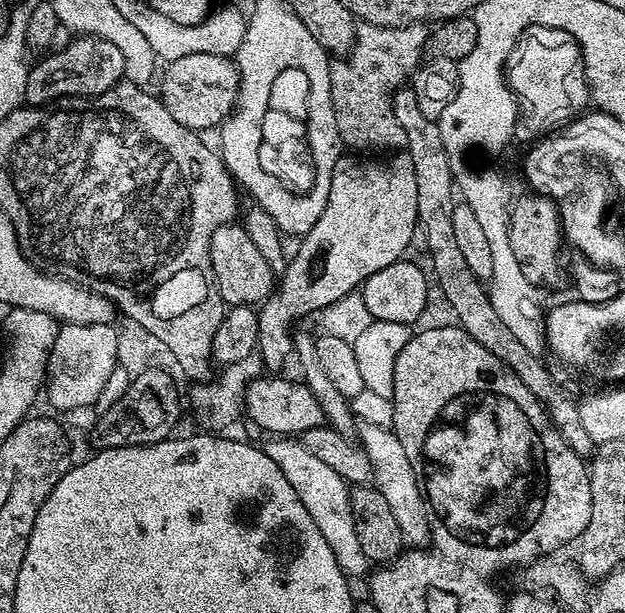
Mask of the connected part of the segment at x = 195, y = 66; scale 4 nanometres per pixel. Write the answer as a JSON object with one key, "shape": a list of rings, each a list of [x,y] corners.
{"shape":[[[186,54],[186,58],[173,60],[165,68],[168,69],[164,72],[158,99],[164,103],[166,110],[170,110],[170,118],[174,118],[174,122],[193,130],[216,130],[232,115],[236,100],[240,97],[240,71],[236,68],[235,59],[218,54]]]}

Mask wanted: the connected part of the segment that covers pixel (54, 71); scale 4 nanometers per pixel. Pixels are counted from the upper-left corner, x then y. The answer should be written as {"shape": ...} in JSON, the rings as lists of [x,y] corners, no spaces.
{"shape":[[[80,34],[72,38],[65,48],[51,52],[47,53],[49,56],[45,60],[40,60],[37,64],[35,61],[29,67],[24,95],[29,105],[48,106],[61,98],[73,96],[93,98],[125,79],[122,54],[118,51],[118,46],[114,46],[114,42],[106,42],[106,38]]]}

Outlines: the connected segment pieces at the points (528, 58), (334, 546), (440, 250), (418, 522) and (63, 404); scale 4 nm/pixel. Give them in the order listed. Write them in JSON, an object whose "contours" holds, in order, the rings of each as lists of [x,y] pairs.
{"contours":[[[[536,22],[526,26],[520,39],[516,41],[514,50],[508,55],[506,75],[519,109],[514,133],[516,140],[531,141],[533,138],[543,138],[553,130],[575,120],[589,107],[588,80],[584,77],[584,52],[580,49],[580,43],[574,38],[574,34],[570,34],[570,30],[559,29],[557,24]]],[[[268,438],[262,444],[264,453],[274,462],[278,462],[278,470],[286,474],[286,482],[294,486],[294,494],[306,506],[310,518],[314,518],[314,526],[322,530],[322,538],[330,546],[338,566],[349,578],[360,576],[364,571],[367,573],[370,568],[370,561],[362,552],[361,543],[358,542],[357,531],[354,528],[354,517],[350,506],[350,486],[331,466],[319,460],[306,446],[296,438]]],[[[405,86],[392,98],[392,109],[402,126],[408,139],[406,155],[414,162],[414,170],[418,178],[418,228],[424,232],[424,244],[428,247],[428,256],[432,259],[431,275],[436,275],[440,288],[444,291],[444,300],[452,307],[455,323],[474,338],[481,346],[486,346],[494,358],[518,374],[523,384],[544,404],[548,416],[553,424],[563,434],[567,442],[579,456],[589,457],[596,448],[593,440],[586,433],[582,424],[579,403],[567,398],[561,385],[557,384],[553,373],[540,362],[540,356],[535,352],[526,350],[510,326],[502,322],[494,306],[491,304],[489,289],[481,279],[476,277],[466,264],[465,255],[458,247],[454,238],[454,210],[458,203],[457,193],[454,191],[454,181],[450,170],[450,158],[446,158],[446,150],[442,146],[442,134],[437,121],[426,118],[422,110],[418,110],[418,98],[415,87]]],[[[366,423],[359,425],[358,440],[370,458],[371,483],[386,498],[403,539],[412,546],[427,545],[430,540],[430,509],[424,493],[420,491],[420,481],[416,479],[414,466],[410,466],[410,458],[406,458],[402,442],[398,442],[396,433],[388,428]]],[[[102,323],[65,324],[60,327],[50,352],[44,392],[58,410],[76,410],[95,405],[110,374],[118,366],[117,329]]]]}

